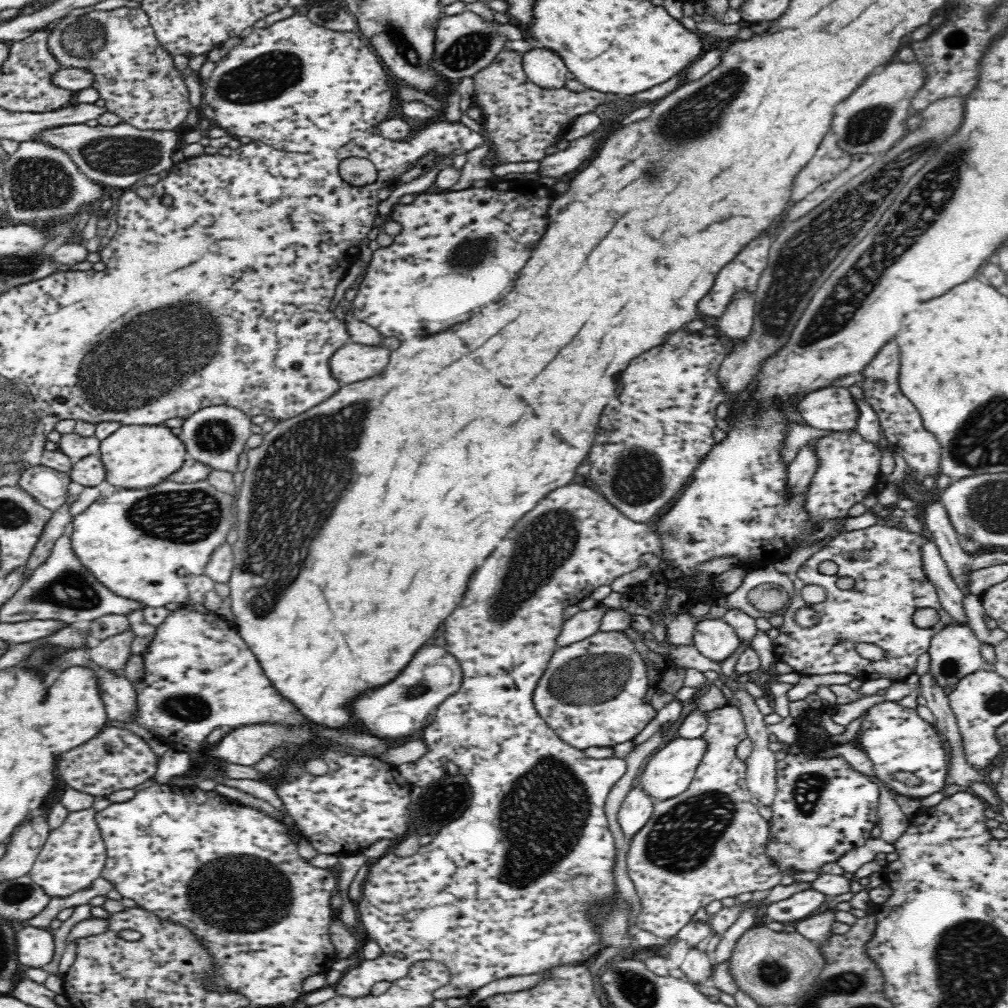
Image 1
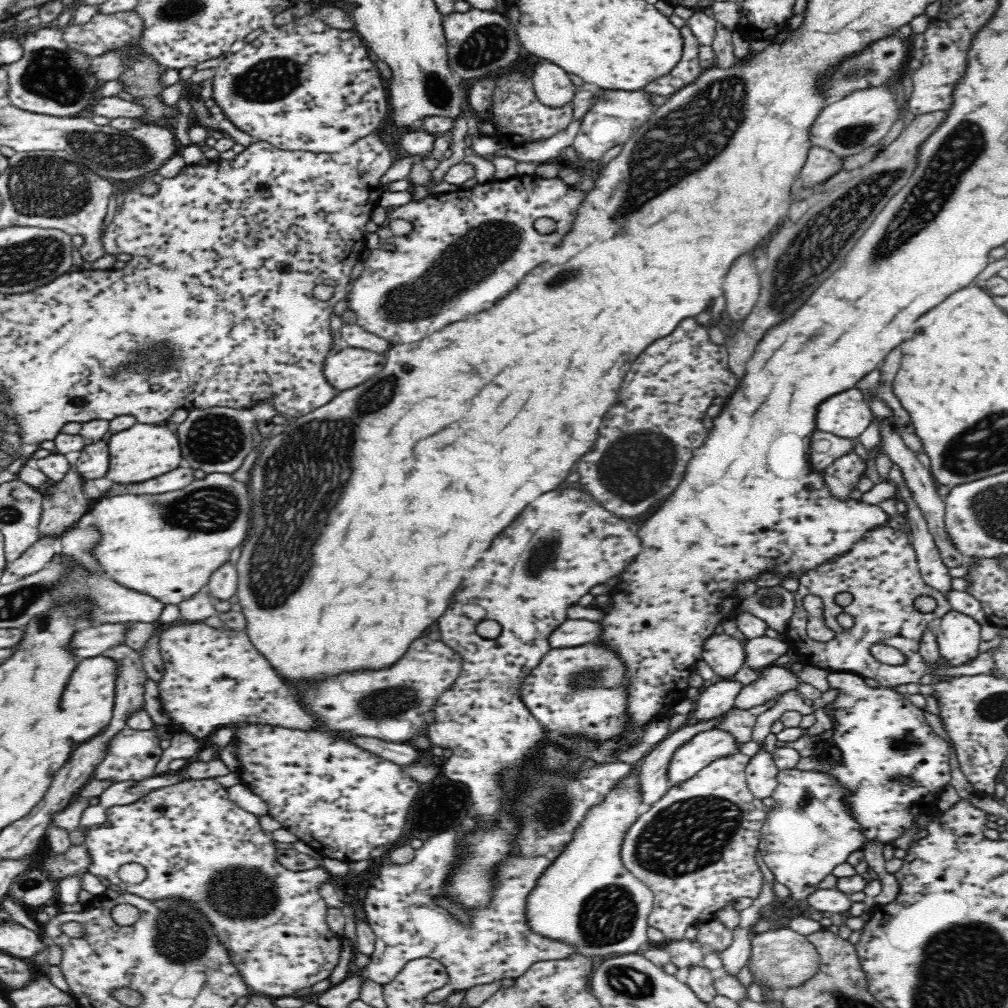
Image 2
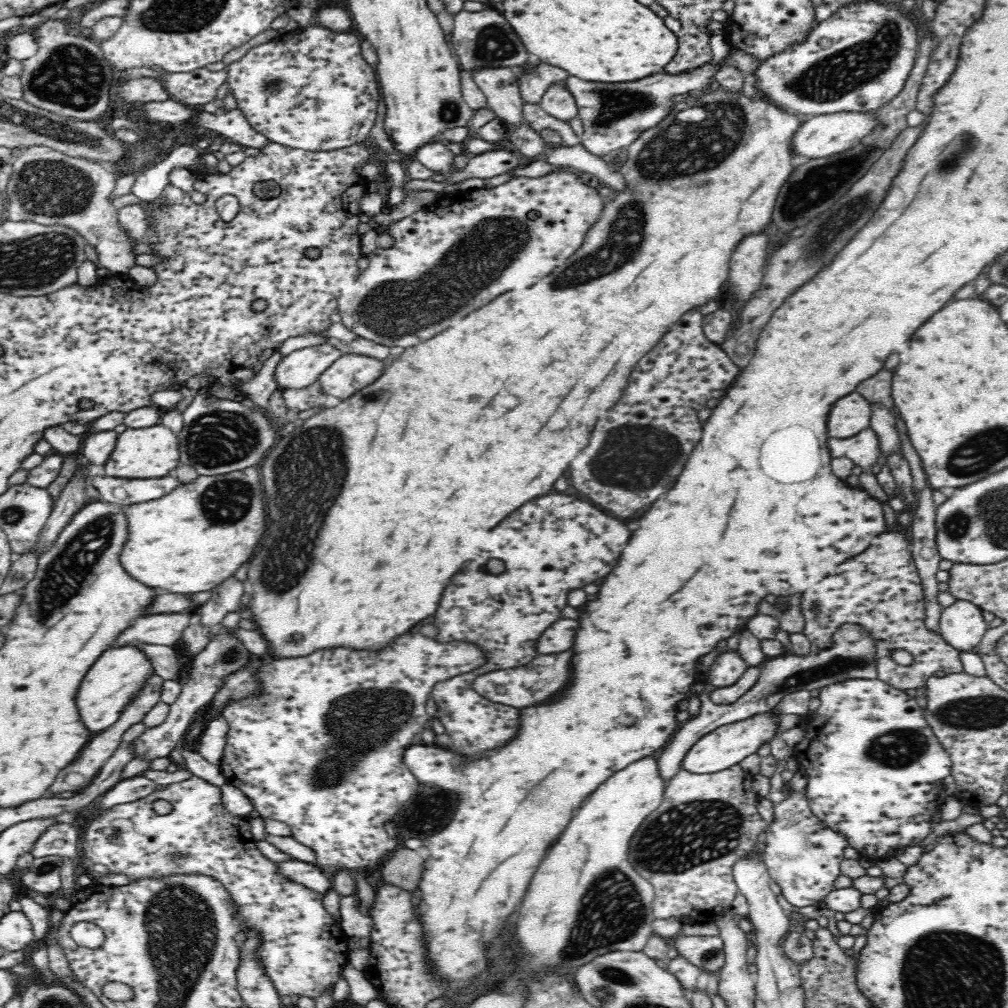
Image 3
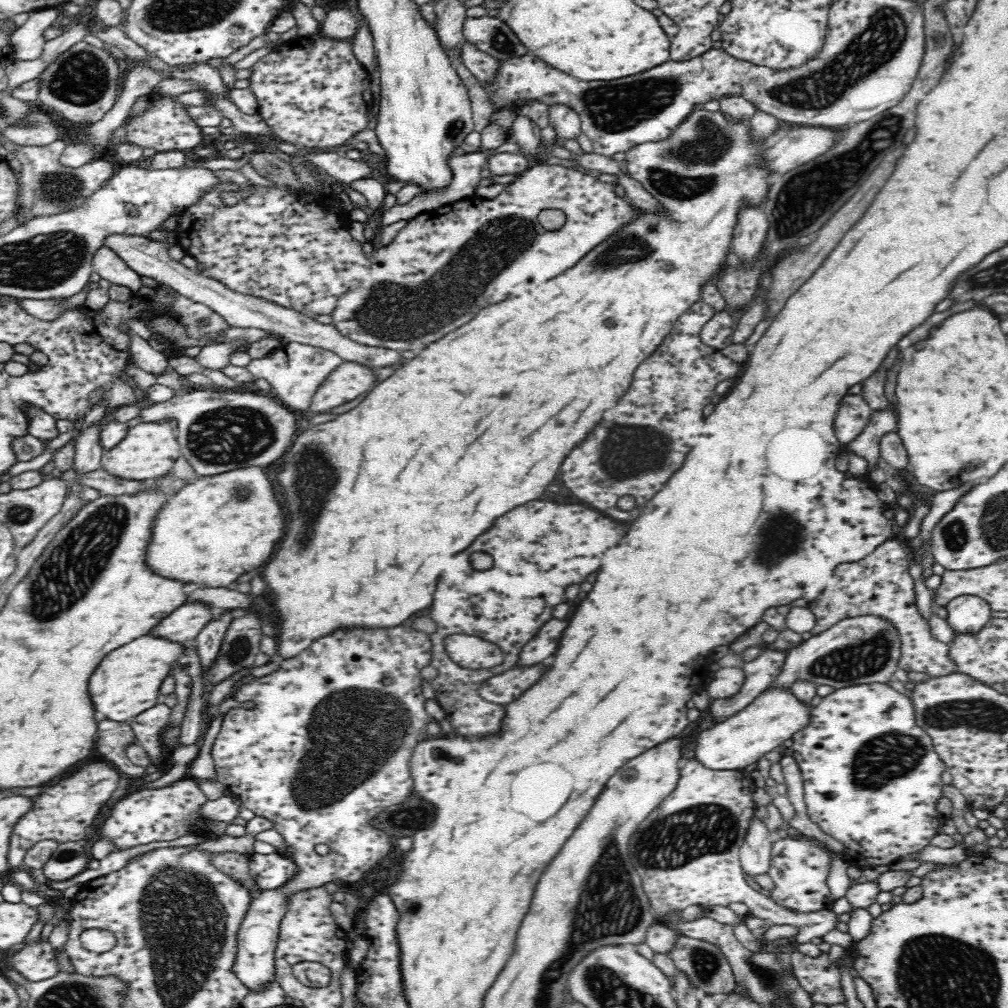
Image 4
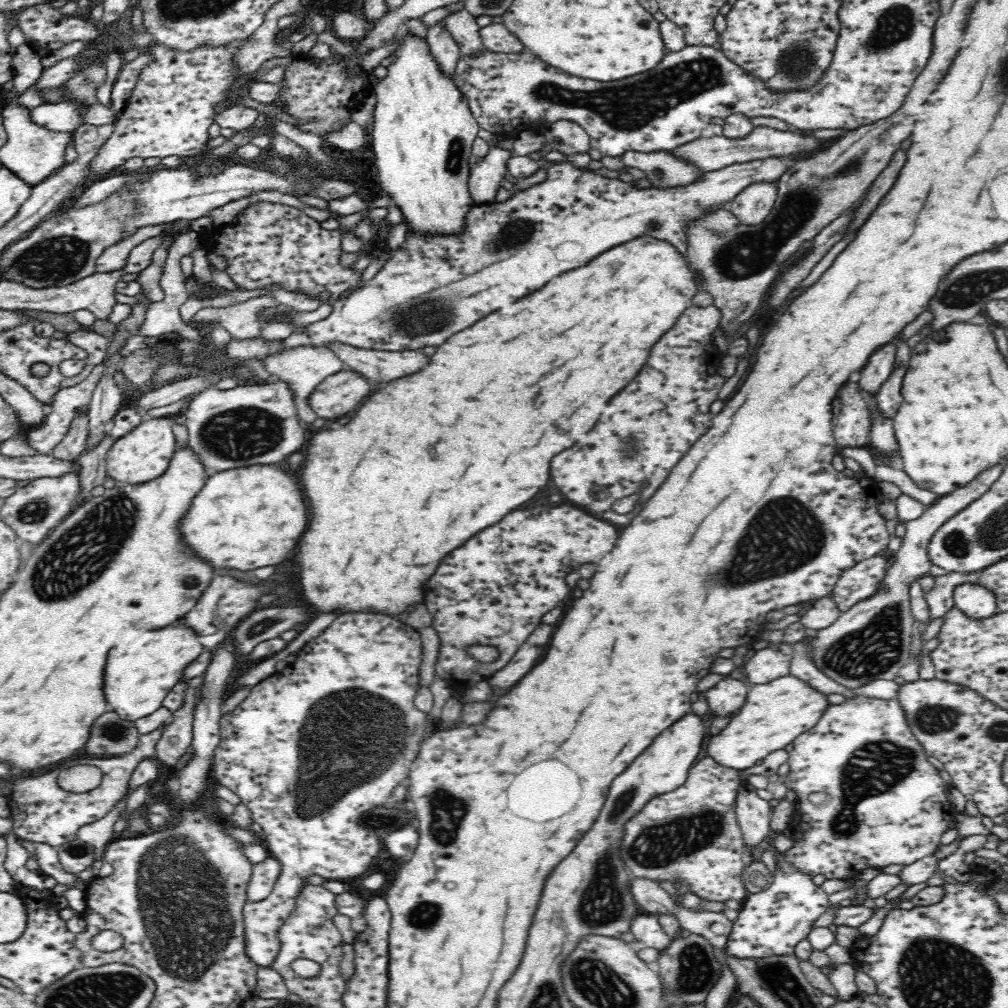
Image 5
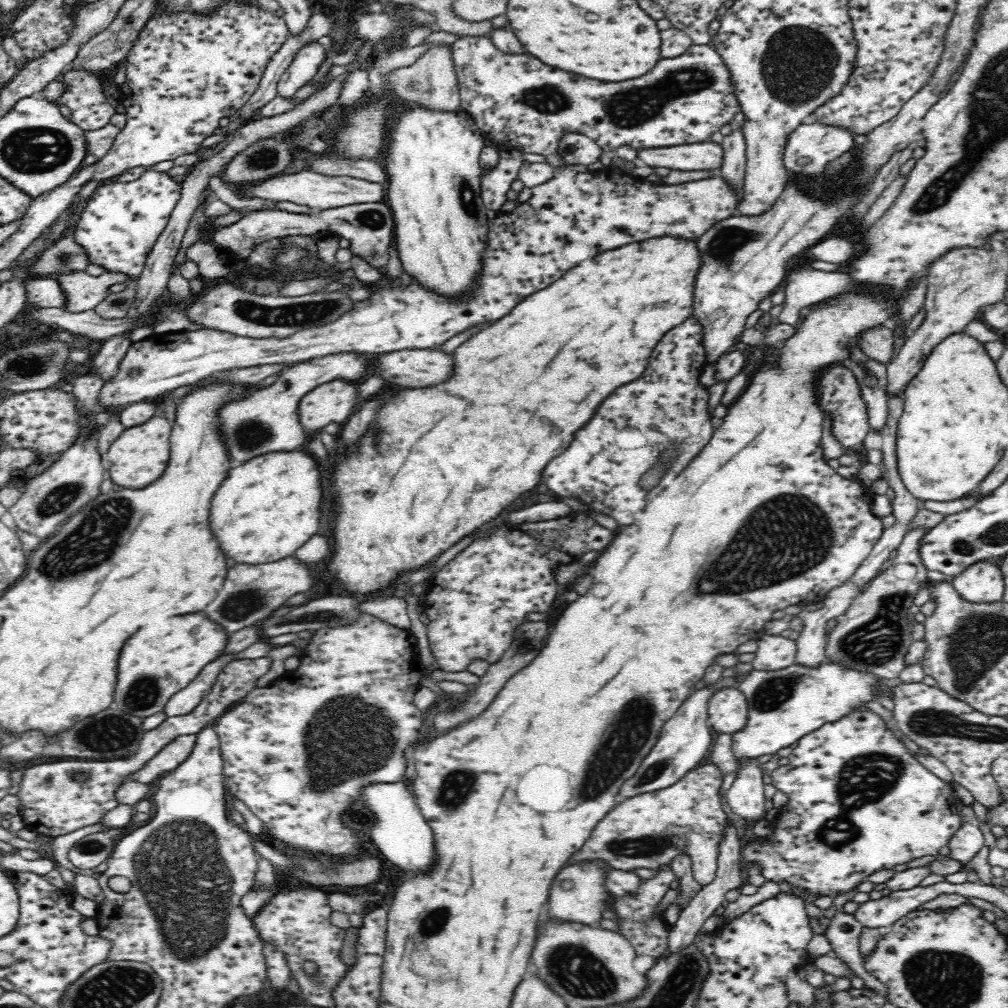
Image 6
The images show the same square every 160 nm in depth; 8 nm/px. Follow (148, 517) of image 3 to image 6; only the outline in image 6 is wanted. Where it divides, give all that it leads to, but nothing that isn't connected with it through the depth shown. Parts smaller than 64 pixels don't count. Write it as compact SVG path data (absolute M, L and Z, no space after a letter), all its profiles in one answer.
M284 450L270 452L240 464L230 469L228 480L220 486L220 490L212 498L210 510L210 526L218 536L218 542L226 556L244 564L264 564L276 562L286 556L292 556L300 546L304 546L320 528L320 504L324 498L320 468L309 451Z

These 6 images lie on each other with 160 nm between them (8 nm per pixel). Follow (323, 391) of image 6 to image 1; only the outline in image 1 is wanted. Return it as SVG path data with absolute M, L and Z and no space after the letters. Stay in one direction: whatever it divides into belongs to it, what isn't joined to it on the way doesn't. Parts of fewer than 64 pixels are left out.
M350 343L338 348L330 358L330 372L342 385L380 374L388 364L388 350L378 345Z

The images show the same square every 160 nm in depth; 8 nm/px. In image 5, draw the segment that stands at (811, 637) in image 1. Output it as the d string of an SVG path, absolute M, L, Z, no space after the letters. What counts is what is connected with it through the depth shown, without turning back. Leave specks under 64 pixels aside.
M884 552L884 555L861 560L840 573L831 596L841 612L847 612L856 602L866 600L880 590L880 580L884 578L891 560L892 557Z

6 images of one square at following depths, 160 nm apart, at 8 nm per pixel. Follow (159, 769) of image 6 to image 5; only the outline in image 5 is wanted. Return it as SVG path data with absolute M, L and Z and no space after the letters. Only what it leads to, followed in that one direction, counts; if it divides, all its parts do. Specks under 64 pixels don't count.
M203 676L190 679L190 688L185 692L187 697L185 698L183 707L180 707L175 713L173 713L173 719L164 727L160 740L155 748L155 758L158 761L167 764L168 766L175 767L177 762L182 760L182 756L186 756L191 748L191 742L193 739L193 722L194 722L194 702L196 702L196 691L203 684Z

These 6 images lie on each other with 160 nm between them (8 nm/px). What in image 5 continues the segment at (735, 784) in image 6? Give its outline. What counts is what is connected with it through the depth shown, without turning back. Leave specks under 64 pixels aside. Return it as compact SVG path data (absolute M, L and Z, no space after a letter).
M744 781L740 784L734 802L736 820L748 846L756 846L770 830L772 808L768 801L758 796L757 790L748 781Z

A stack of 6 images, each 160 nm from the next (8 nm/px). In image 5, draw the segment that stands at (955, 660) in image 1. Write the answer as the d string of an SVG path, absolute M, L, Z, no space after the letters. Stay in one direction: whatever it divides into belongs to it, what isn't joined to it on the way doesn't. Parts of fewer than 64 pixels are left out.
M975 582L958 584L953 592L952 603L964 615L972 618L988 618L998 613L996 595Z

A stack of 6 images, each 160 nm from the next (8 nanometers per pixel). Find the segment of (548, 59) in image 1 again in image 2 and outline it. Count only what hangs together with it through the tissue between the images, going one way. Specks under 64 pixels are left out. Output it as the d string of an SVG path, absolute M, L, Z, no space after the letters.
M550 61L535 63L530 77L538 100L552 108L572 103L574 94L580 89L570 81L563 68Z

